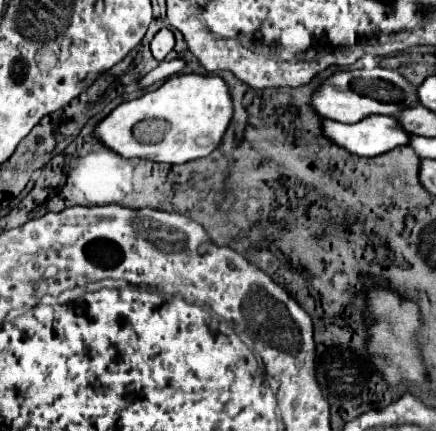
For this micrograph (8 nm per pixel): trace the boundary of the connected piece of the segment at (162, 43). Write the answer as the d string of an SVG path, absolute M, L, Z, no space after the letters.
M160 29L156 35L154 35L154 39L152 39L152 43L150 43L150 49L152 49L152 55L154 55L154 59L156 61L162 61L172 49L174 49L174 35L172 35L172 31L170 29Z

